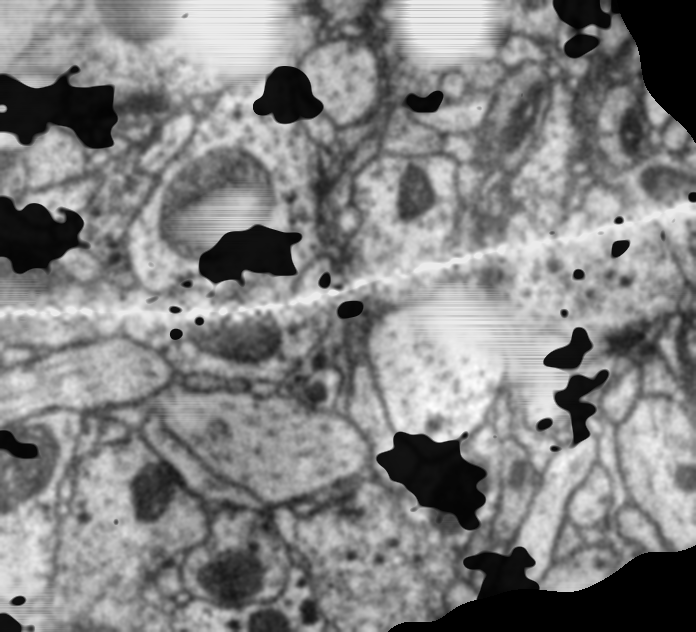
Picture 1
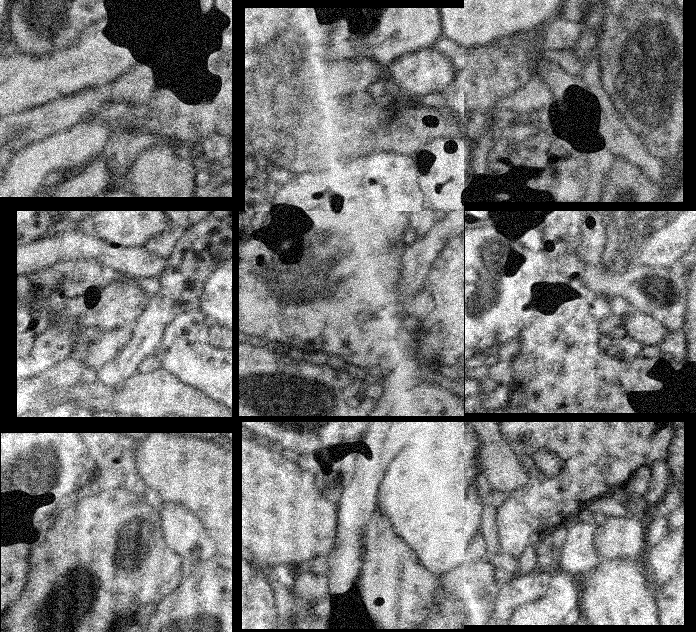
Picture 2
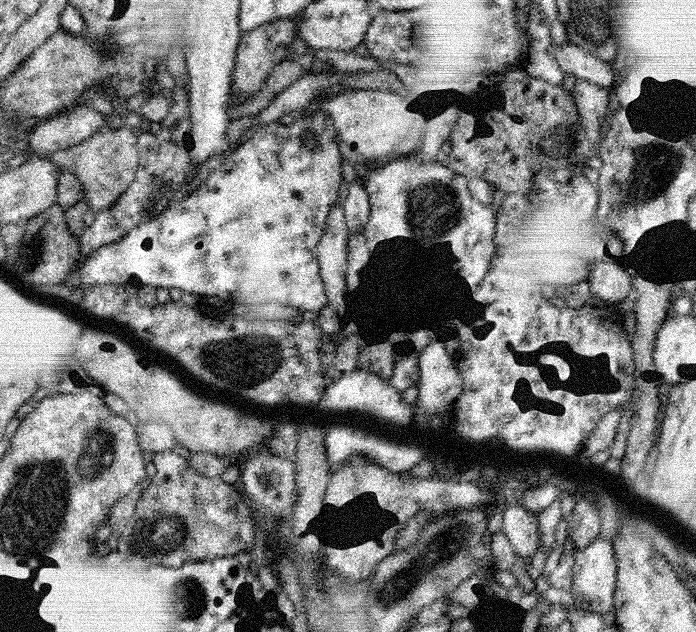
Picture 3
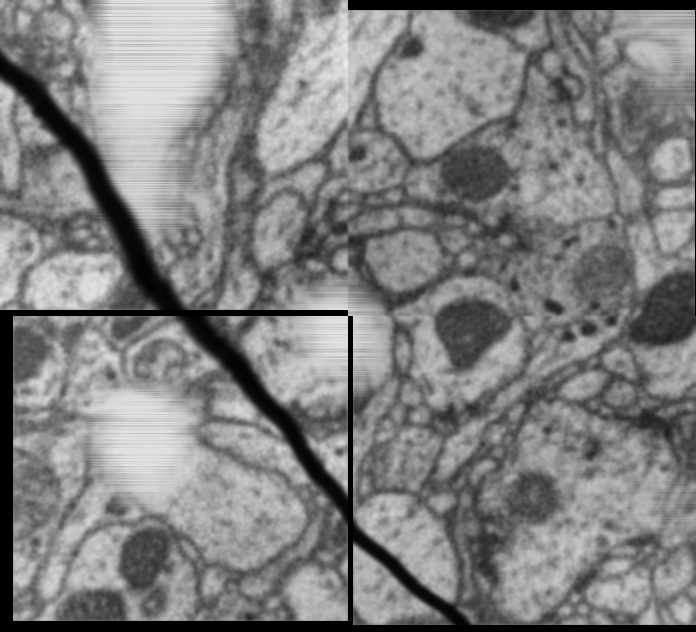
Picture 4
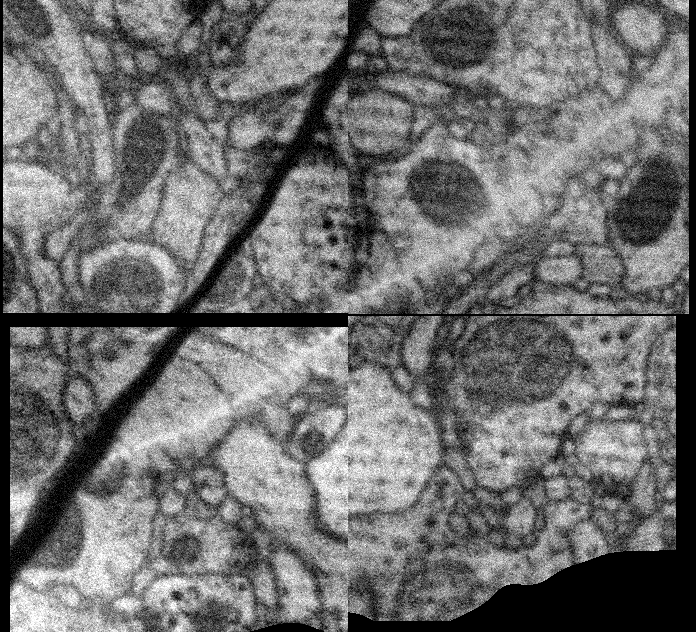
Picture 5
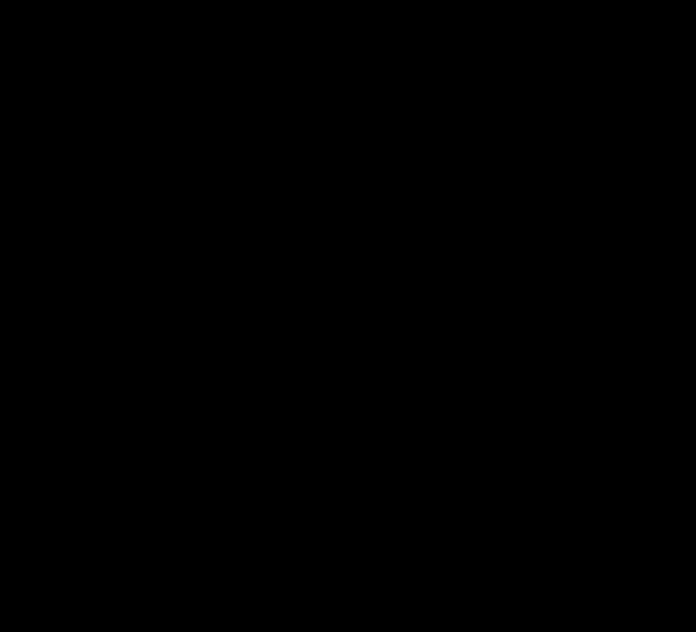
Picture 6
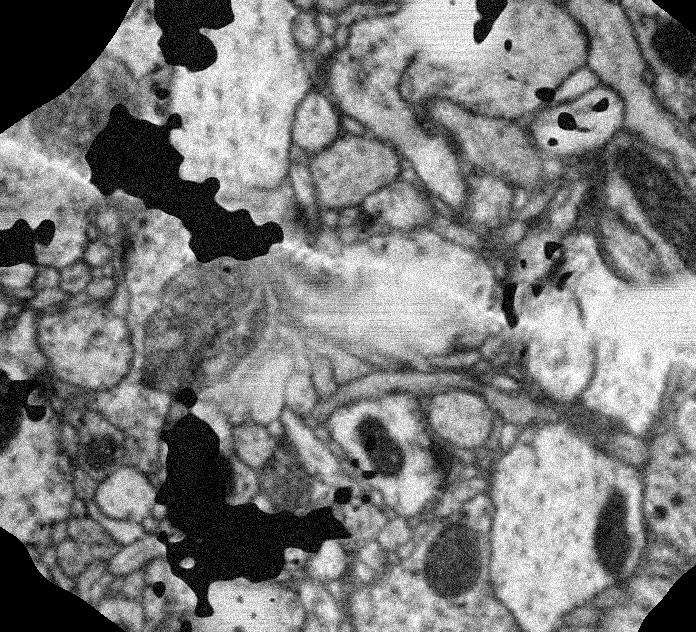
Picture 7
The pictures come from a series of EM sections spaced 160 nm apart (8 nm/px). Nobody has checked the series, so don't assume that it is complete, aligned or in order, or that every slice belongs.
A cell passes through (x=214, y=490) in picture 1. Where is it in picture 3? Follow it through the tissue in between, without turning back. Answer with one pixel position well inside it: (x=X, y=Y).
(x=153, y=436)

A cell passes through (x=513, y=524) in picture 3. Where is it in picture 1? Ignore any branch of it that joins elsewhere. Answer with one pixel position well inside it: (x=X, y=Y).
(x=590, y=501)

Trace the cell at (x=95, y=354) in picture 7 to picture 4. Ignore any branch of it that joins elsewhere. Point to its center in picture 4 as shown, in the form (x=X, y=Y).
(x=630, y=595)

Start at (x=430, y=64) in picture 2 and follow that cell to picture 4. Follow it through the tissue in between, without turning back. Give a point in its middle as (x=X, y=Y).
(x=369, y=161)

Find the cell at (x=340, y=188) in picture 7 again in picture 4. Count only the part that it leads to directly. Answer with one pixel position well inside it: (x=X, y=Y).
(x=251, y=443)

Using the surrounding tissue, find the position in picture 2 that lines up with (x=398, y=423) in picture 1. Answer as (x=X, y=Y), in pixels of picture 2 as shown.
(x=415, y=520)

